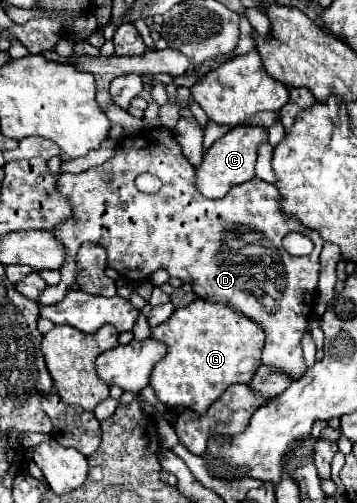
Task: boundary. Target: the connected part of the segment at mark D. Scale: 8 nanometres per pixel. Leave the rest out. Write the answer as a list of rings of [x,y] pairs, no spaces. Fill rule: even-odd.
[[[161,126],[161,128],[141,130],[141,132],[133,134],[133,136],[123,138],[123,140],[119,142],[119,146],[117,146],[115,156],[113,156],[111,160],[107,160],[103,166],[89,168],[89,170],[79,172],[79,174],[69,174],[69,172],[61,174],[61,176],[59,176],[59,190],[61,190],[61,194],[73,204],[73,216],[67,218],[63,224],[59,224],[59,226],[53,230],[55,236],[57,236],[57,238],[65,244],[65,248],[67,248],[67,260],[65,260],[65,264],[61,266],[61,282],[59,282],[57,286],[47,286],[47,288],[43,290],[43,294],[39,296],[39,304],[51,306],[51,304],[61,302],[61,300],[65,298],[69,286],[77,280],[77,250],[81,248],[83,242],[95,242],[95,244],[99,244],[99,246],[105,248],[105,252],[107,252],[107,266],[115,268],[121,276],[125,276],[125,278],[131,280],[131,282],[147,280],[155,270],[165,268],[165,270],[169,272],[169,276],[175,276],[175,278],[179,278],[179,280],[183,280],[183,282],[189,282],[189,284],[193,286],[193,292],[195,292],[199,298],[203,298],[203,300],[207,300],[207,302],[213,302],[213,304],[223,304],[223,306],[233,308],[233,310],[245,314],[247,318],[255,320],[255,322],[265,330],[265,336],[267,336],[267,342],[265,342],[265,346],[263,346],[263,356],[261,356],[263,364],[275,366],[277,370],[285,372],[285,374],[291,376],[293,380],[297,380],[297,378],[303,376],[305,366],[303,366],[301,338],[303,338],[303,334],[305,334],[305,330],[307,330],[309,318],[313,316],[315,290],[317,290],[317,282],[319,282],[319,254],[321,254],[321,248],[323,248],[323,238],[321,238],[321,234],[319,234],[317,230],[305,228],[297,218],[293,218],[293,214],[283,214],[283,210],[279,210],[281,196],[279,196],[279,190],[277,190],[273,184],[267,184],[267,182],[263,182],[263,180],[259,180],[259,178],[253,178],[253,180],[249,180],[249,182],[245,182],[245,184],[235,186],[225,198],[219,198],[219,200],[209,200],[209,198],[205,198],[205,196],[197,190],[197,186],[195,186],[195,168],[193,168],[193,166],[189,164],[189,160],[183,156],[183,152],[181,152],[181,148],[179,148],[179,144],[177,144],[173,132],[171,132],[169,128],[163,128],[163,126]],[[141,172],[151,172],[151,174],[161,176],[161,182],[163,182],[161,190],[155,192],[155,194],[139,192],[137,186],[135,186],[135,178],[137,178],[137,174],[141,174]],[[287,232],[305,232],[305,234],[315,242],[313,252],[311,252],[309,256],[291,256],[291,254],[287,254],[287,252],[283,250],[283,246],[281,246],[281,240],[283,240],[283,236],[285,236]]]

